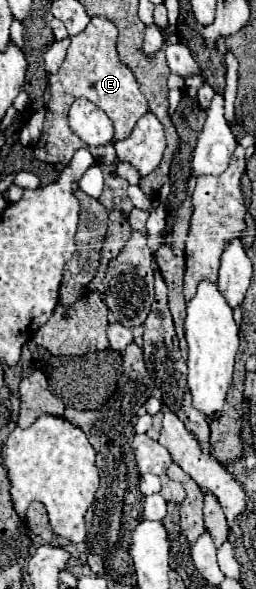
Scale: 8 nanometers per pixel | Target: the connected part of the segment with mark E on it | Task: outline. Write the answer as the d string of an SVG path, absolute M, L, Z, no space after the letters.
M93 17L91 23L87 25L87 29L73 37L71 45L67 47L63 65L59 67L57 73L49 75L49 95L51 97L49 97L49 105L47 105L45 125L43 125L41 139L37 141L37 145L33 149L33 153L39 161L49 163L49 165L55 165L61 161L61 163L69 165L73 159L73 153L77 149L85 147L85 143L79 137L75 137L75 133L71 133L71 129L67 125L67 111L77 97L87 97L91 103L101 107L107 113L107 117L113 121L113 127L115 127L113 141L103 147L87 147L91 151L91 155L95 157L95 161L105 163L105 165L111 165L117 161L113 143L127 139L131 135L135 123L149 111L147 101L135 81L135 75L117 57L115 41L117 41L117 27L111 21L107 21L105 17Z

